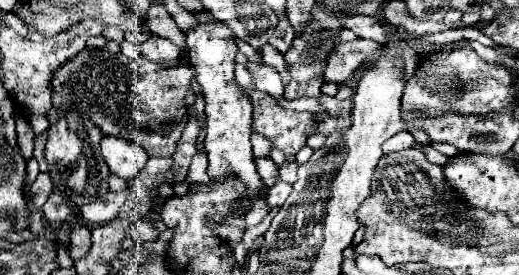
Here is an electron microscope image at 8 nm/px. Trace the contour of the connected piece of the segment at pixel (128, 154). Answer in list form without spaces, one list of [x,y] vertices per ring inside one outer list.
[[[104,136],[100,140],[100,154],[110,172],[122,180],[136,178],[148,160],[148,154],[140,144],[118,136]]]

